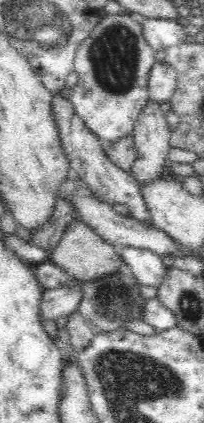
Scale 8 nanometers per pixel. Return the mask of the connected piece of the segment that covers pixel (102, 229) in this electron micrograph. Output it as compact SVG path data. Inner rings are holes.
M78 191L78 194L74 195L76 203L78 203L78 209L80 209L82 215L82 221L91 226L91 229L95 230L97 235L100 235L107 243L110 243L118 252L123 251L125 248L137 248L142 250L151 250L152 252L164 256L178 257L177 244L173 243L169 236L165 235L162 231L155 229L155 226L148 227L143 226L133 218L129 216L122 216L115 213L112 208L112 204L108 204L97 200L97 198L91 194Z

